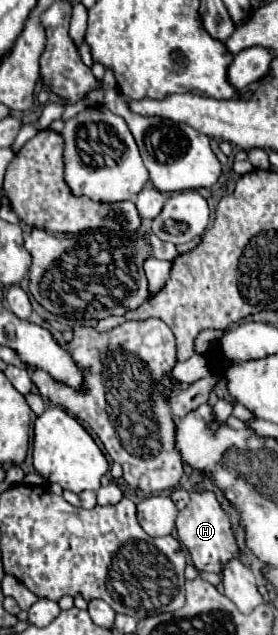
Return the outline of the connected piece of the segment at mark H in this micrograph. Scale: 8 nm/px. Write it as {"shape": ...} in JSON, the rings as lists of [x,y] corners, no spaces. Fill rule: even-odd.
{"shape":[[[210,490],[202,492],[190,492],[190,504],[180,510],[176,518],[176,530],[178,540],[188,548],[192,556],[192,564],[198,572],[222,572],[226,562],[232,558],[240,558],[240,548],[234,538],[234,530],[230,526],[230,516],[224,512],[220,502],[216,500],[216,494]]]}

